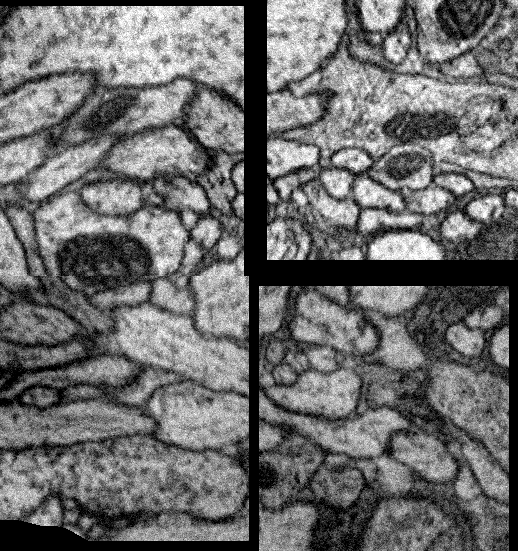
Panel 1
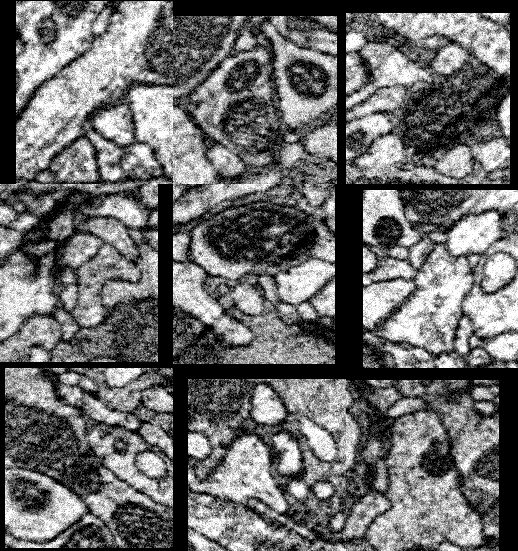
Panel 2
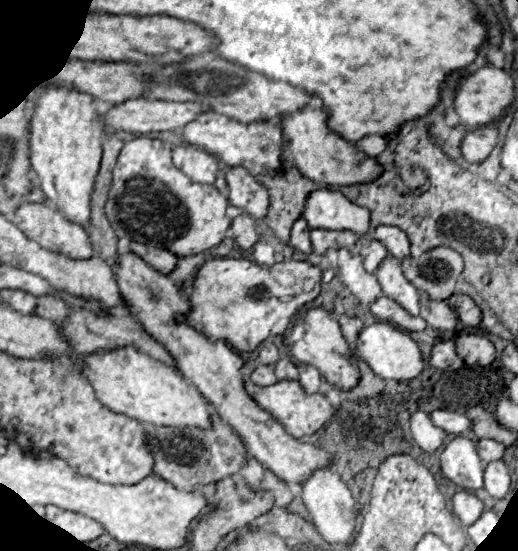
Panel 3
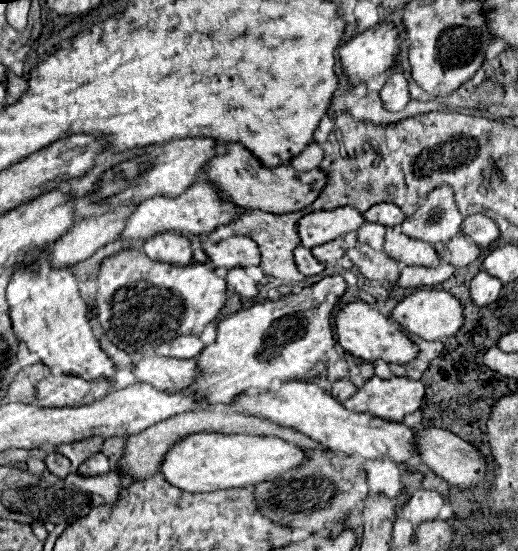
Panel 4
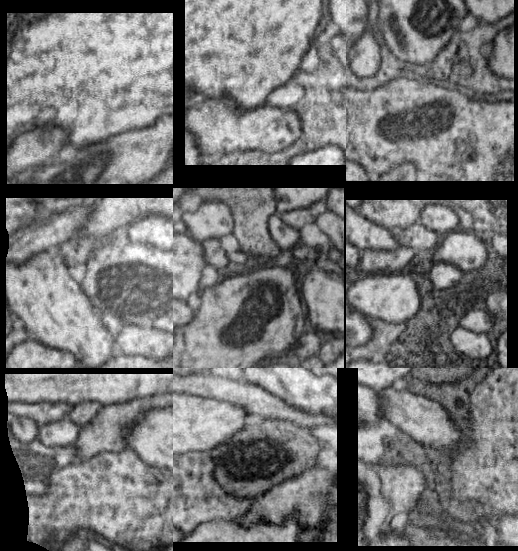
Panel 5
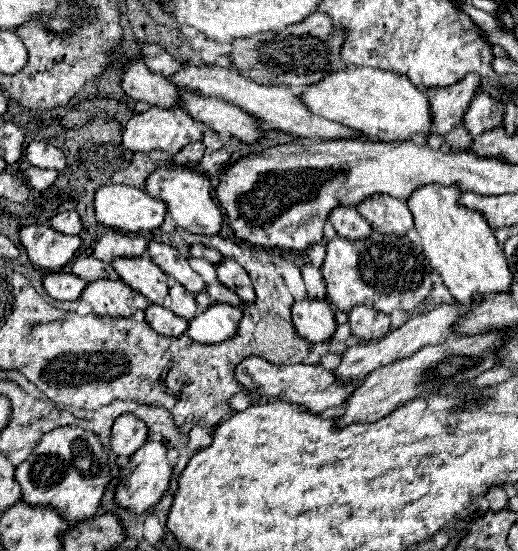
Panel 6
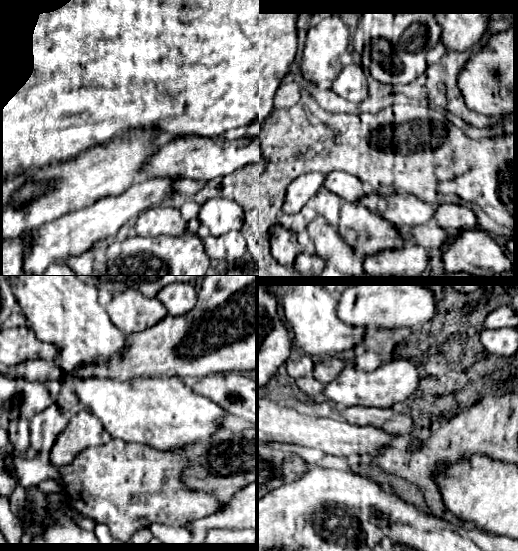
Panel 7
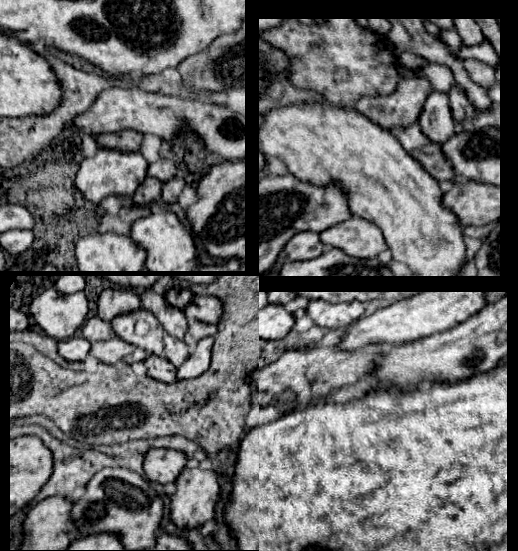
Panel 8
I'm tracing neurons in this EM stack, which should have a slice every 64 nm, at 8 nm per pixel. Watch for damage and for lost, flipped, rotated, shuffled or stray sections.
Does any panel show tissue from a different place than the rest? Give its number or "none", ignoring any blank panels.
2

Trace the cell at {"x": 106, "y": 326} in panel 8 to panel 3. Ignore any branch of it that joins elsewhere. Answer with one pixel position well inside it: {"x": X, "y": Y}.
{"x": 438, "y": 316}

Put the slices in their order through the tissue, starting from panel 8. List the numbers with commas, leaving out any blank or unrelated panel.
8, 7, 6, 5, 4, 3, 1

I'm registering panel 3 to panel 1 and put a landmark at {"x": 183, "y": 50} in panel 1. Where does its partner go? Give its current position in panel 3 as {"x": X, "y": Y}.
{"x": 339, "y": 64}

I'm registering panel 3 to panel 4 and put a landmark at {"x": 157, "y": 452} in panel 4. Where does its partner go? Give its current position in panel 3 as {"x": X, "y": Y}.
{"x": 82, "y": 335}

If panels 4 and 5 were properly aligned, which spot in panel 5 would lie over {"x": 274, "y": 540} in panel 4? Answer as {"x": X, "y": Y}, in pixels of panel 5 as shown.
{"x": 237, "y": 504}

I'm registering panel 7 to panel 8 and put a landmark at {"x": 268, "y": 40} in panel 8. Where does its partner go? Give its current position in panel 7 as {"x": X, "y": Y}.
{"x": 188, "y": 502}

